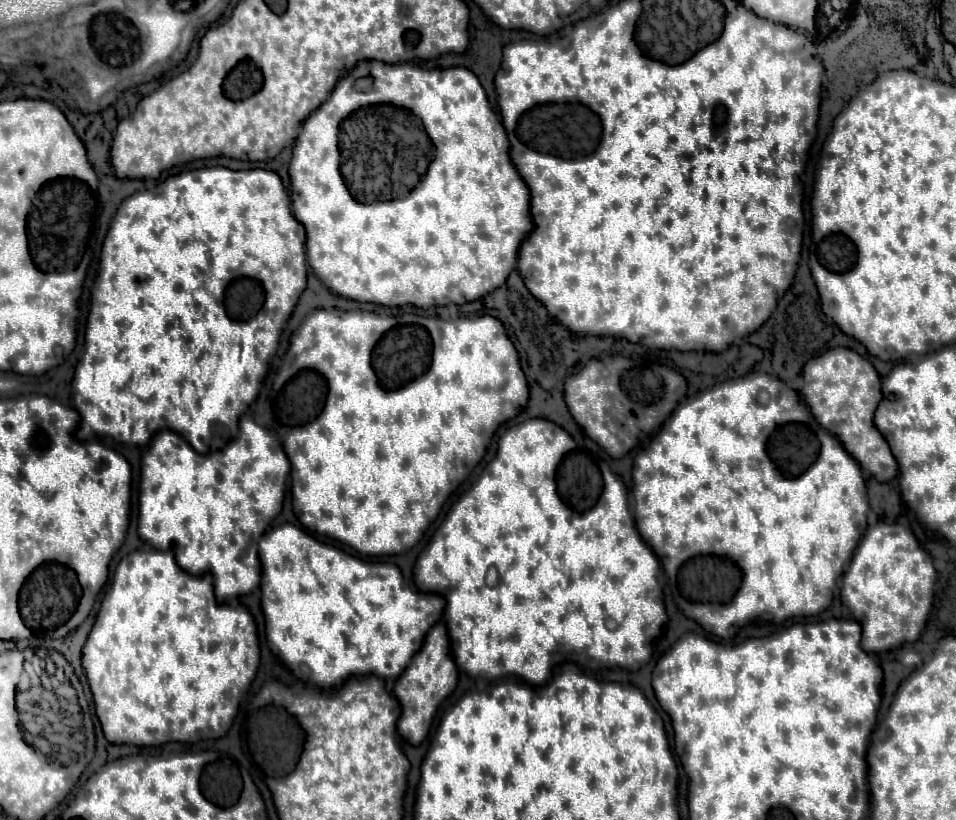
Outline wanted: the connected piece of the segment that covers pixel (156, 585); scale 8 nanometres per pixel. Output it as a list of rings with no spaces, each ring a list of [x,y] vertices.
[[[135,550],[131,554],[127,554],[119,566],[115,568],[113,574],[113,582],[111,588],[107,592],[107,596],[101,602],[101,610],[97,614],[95,626],[89,632],[89,638],[83,646],[83,656],[81,656],[81,664],[83,670],[87,674],[87,682],[93,694],[93,702],[95,702],[95,714],[101,722],[103,728],[103,736],[107,738],[109,744],[133,744],[133,746],[161,746],[167,742],[199,742],[199,740],[209,740],[209,738],[221,738],[225,736],[225,732],[229,730],[237,708],[239,708],[239,700],[241,694],[247,690],[247,686],[251,684],[251,680],[255,678],[257,666],[259,666],[259,640],[257,640],[257,628],[255,622],[251,618],[251,614],[243,608],[231,608],[227,604],[217,604],[215,594],[213,594],[213,582],[211,576],[191,576],[187,572],[183,572],[173,554],[171,552],[157,552],[157,550]]]

